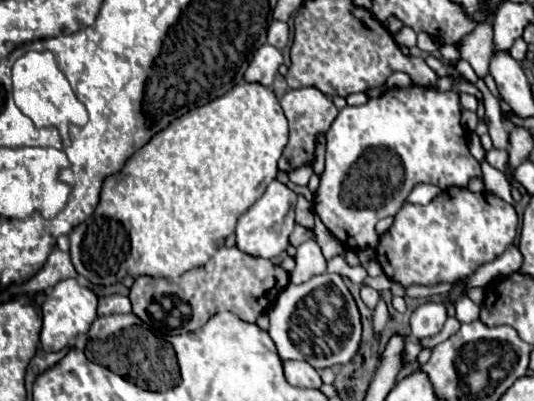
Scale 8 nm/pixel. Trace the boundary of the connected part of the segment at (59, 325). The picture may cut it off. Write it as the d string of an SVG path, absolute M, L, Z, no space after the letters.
M65 279L57 283L51 291L47 291L45 301L41 305L43 329L41 329L41 347L43 351L61 351L71 345L71 341L89 331L93 319L97 317L97 295L87 287L81 287L75 279Z

